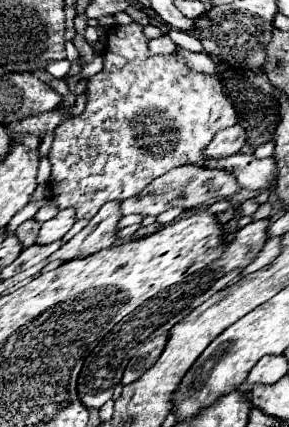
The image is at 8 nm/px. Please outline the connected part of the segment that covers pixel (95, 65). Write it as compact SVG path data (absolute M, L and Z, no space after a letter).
M99 51L94 52L96 52L96 56L93 61L85 65L79 74L69 80L68 86L71 92L74 92L75 85L80 81L80 79L88 78L89 76L92 77L103 69L103 57L98 56L100 55Z

